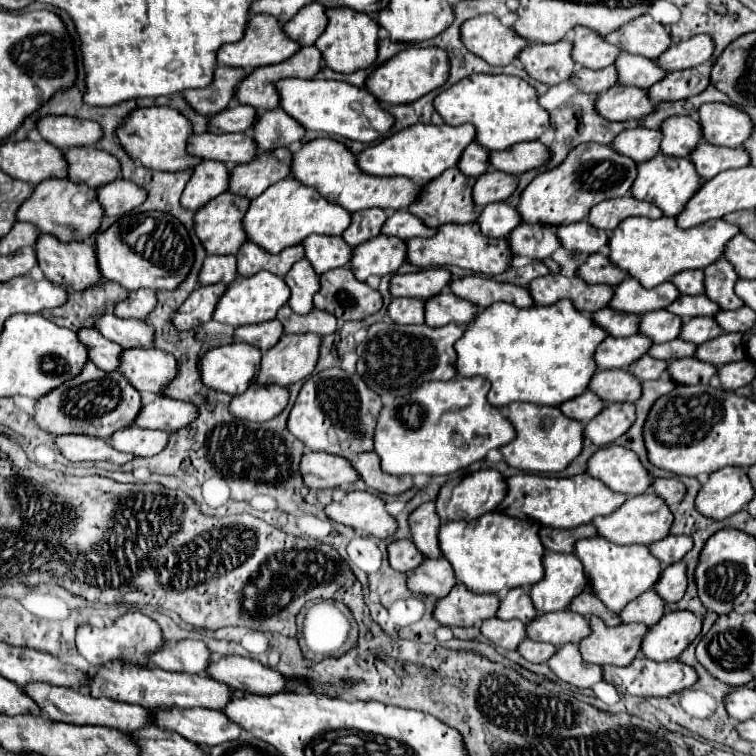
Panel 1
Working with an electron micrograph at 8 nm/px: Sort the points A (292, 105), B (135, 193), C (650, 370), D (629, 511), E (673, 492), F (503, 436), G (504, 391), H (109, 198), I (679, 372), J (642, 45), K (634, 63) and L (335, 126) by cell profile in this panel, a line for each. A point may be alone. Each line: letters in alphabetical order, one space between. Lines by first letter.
A L
B H
C
D
E
F
G
I
J
K

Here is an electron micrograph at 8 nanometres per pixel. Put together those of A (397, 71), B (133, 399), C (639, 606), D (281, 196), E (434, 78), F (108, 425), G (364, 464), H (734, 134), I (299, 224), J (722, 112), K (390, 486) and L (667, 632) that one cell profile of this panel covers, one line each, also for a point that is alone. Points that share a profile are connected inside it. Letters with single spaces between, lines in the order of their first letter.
A E
B F
C
D I
G K
H J
L

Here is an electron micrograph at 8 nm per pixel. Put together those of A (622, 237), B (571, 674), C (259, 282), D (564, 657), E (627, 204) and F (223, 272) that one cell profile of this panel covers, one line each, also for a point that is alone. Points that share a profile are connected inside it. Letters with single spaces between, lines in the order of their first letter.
A
B D
C
E
F

